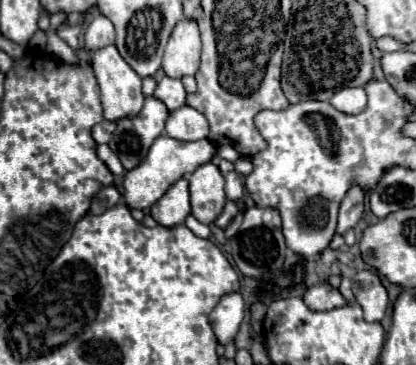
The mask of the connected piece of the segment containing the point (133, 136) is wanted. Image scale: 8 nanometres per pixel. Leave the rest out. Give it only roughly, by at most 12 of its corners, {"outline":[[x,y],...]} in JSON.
{"outline":[[146,97],[134,119],[118,119],[110,149],[124,169],[162,135],[168,109]]}

